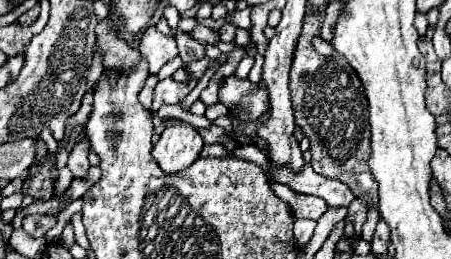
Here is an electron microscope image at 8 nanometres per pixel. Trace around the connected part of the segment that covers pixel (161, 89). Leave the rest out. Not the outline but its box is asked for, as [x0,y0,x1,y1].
[151,79,198,111]

